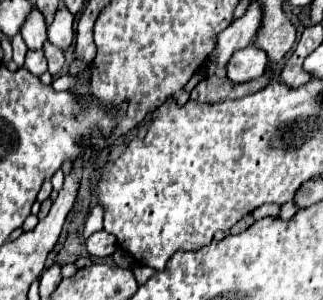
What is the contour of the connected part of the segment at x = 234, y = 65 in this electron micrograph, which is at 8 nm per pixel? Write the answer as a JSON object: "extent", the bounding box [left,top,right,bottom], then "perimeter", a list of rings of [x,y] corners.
{"extent":[226,45,268,83],"perimeter":[[[248,45],[230,57],[226,65],[228,79],[232,83],[246,83],[250,79],[260,77],[266,71],[266,65],[268,65],[266,53],[254,45]]]}

